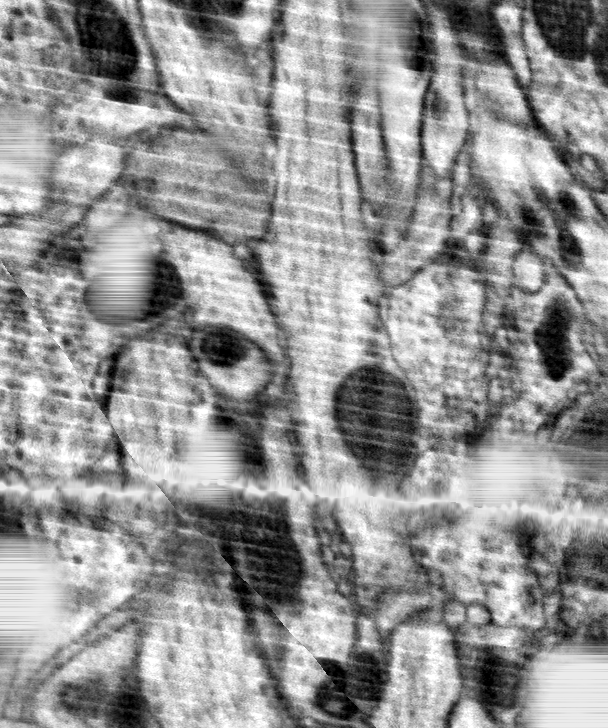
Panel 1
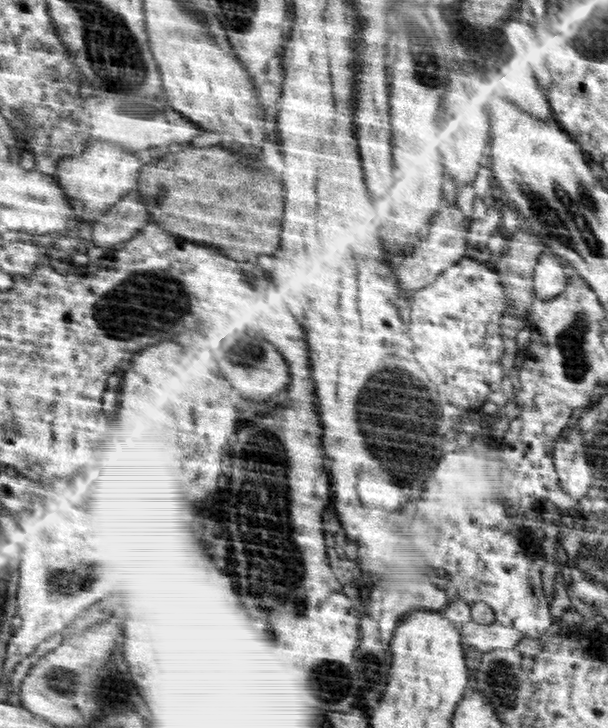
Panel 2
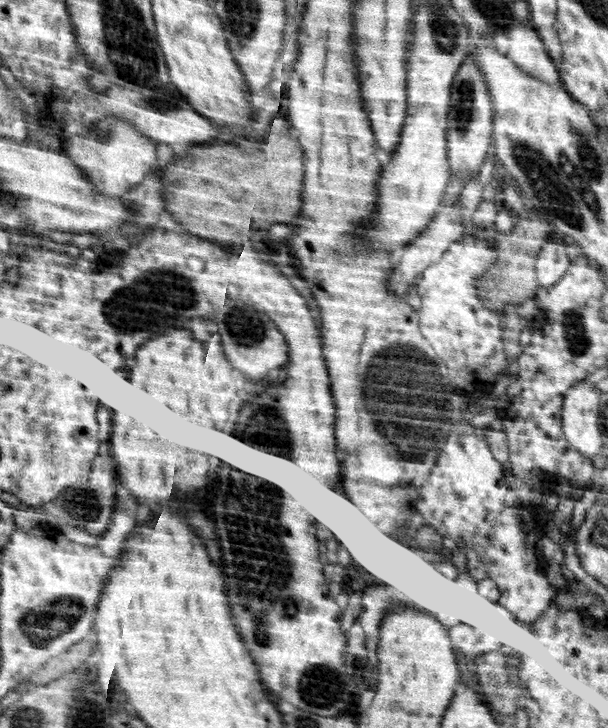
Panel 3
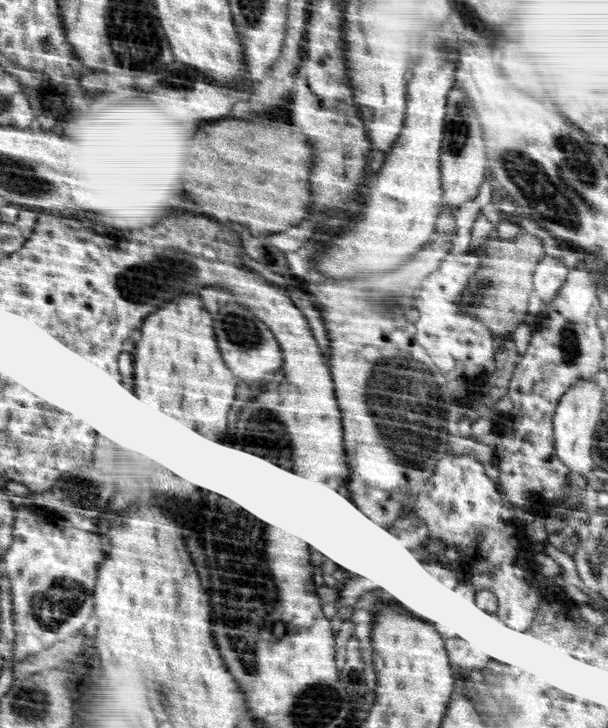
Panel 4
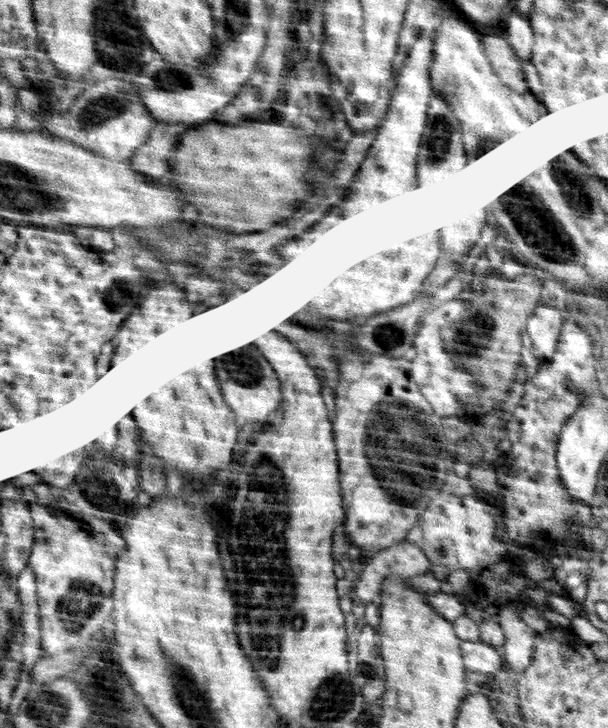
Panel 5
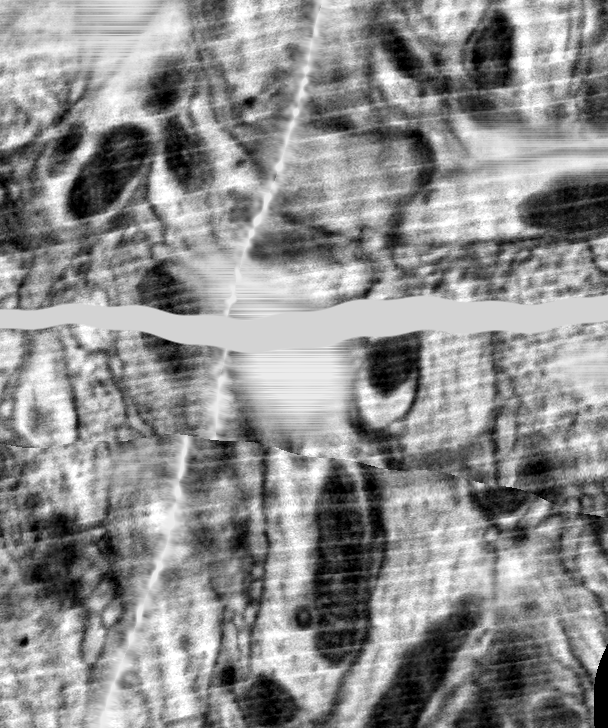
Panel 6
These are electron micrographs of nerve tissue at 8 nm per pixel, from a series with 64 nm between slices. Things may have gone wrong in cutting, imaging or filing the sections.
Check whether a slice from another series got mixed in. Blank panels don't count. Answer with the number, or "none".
none

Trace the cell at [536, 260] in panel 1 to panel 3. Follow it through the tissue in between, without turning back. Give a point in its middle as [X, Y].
[552, 263]

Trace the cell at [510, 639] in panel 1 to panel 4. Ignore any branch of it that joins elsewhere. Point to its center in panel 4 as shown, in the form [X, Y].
[466, 654]

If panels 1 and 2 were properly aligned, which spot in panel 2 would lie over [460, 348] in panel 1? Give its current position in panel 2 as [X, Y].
[482, 350]

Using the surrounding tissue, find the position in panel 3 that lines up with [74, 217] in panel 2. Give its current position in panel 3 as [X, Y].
[86, 209]

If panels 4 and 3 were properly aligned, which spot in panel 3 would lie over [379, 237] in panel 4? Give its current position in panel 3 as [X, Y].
[382, 224]

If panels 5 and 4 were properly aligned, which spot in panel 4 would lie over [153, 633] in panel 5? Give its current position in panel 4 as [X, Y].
[128, 629]

